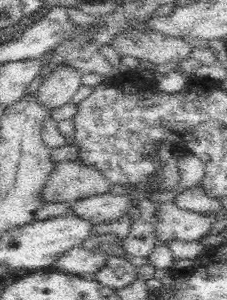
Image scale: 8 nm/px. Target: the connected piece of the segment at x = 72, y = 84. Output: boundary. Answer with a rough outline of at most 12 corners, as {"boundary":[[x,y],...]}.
{"boundary":[[54,70],[35,94],[48,111],[72,103],[83,72]]}

